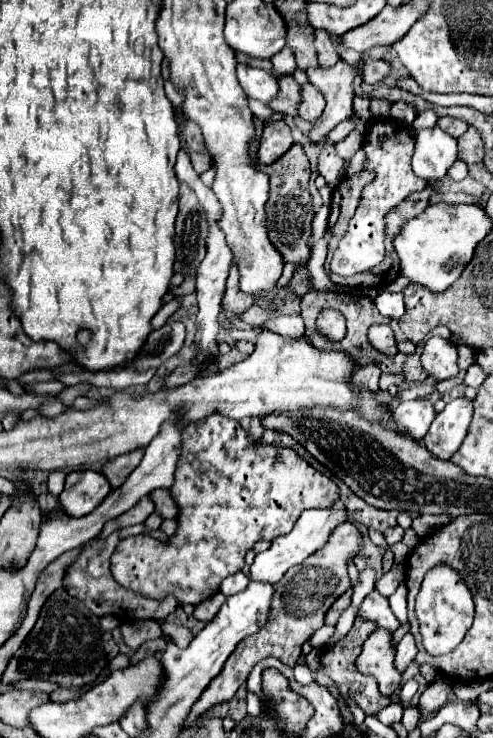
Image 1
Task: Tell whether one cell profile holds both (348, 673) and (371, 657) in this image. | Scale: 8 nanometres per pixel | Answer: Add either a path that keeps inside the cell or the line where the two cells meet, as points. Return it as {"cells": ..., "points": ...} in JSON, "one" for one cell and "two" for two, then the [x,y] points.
{"cells":"two","points":[[379,627],[364,642],[362,653],[357,659],[357,667],[364,674],[374,676],[378,681],[380,692],[384,696],[390,697]]}

